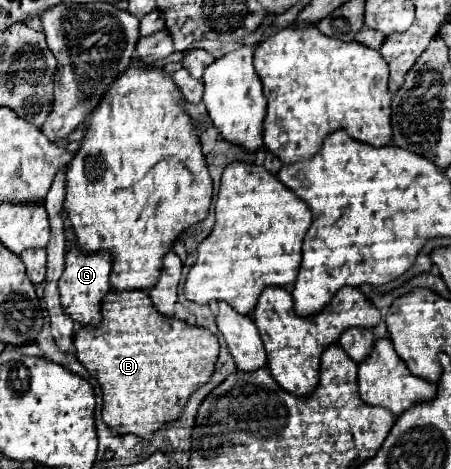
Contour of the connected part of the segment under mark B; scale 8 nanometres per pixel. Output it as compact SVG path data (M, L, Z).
M110 289L102 299L100 313L102 321L98 327L80 327L74 335L76 357L102 387L104 423L118 435L134 433L138 437L150 437L156 429L176 421L192 391L210 379L218 359L218 339L204 327L192 327L178 317L160 315L144 289Z

